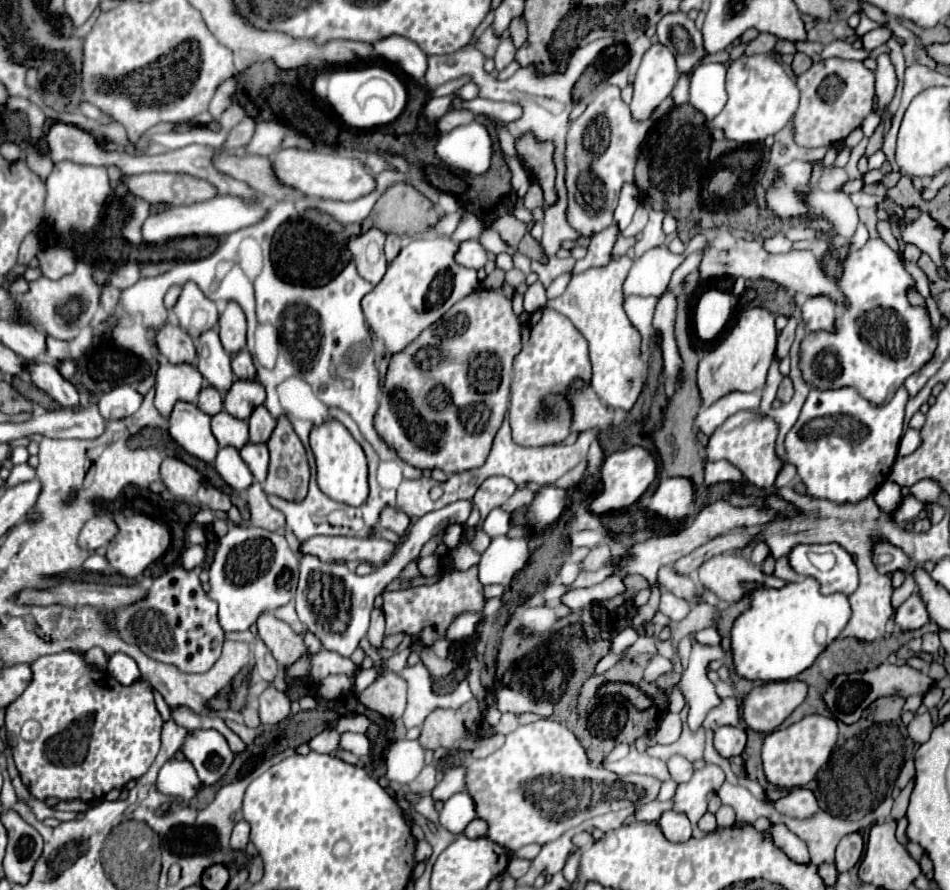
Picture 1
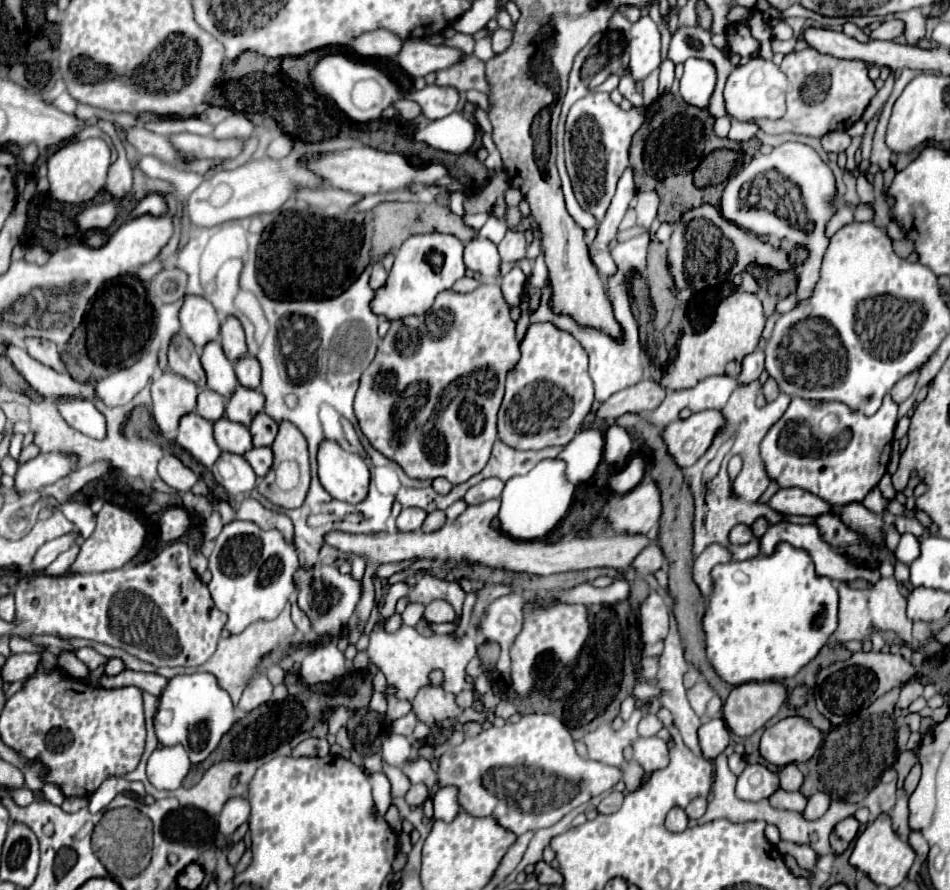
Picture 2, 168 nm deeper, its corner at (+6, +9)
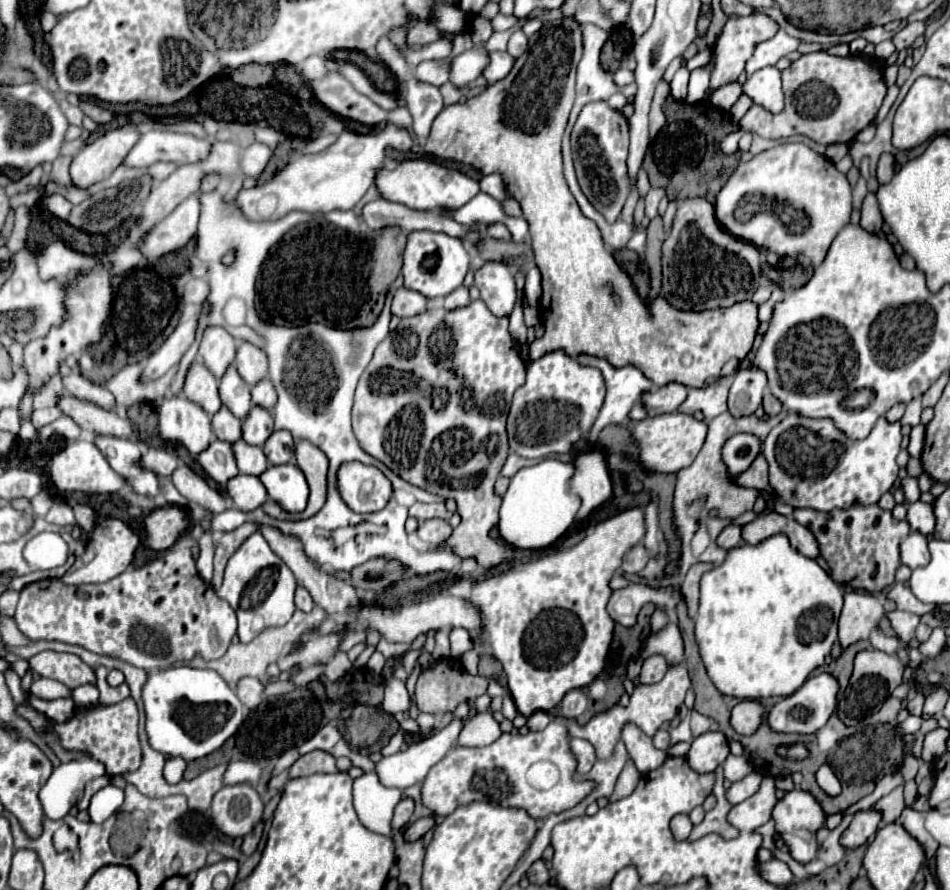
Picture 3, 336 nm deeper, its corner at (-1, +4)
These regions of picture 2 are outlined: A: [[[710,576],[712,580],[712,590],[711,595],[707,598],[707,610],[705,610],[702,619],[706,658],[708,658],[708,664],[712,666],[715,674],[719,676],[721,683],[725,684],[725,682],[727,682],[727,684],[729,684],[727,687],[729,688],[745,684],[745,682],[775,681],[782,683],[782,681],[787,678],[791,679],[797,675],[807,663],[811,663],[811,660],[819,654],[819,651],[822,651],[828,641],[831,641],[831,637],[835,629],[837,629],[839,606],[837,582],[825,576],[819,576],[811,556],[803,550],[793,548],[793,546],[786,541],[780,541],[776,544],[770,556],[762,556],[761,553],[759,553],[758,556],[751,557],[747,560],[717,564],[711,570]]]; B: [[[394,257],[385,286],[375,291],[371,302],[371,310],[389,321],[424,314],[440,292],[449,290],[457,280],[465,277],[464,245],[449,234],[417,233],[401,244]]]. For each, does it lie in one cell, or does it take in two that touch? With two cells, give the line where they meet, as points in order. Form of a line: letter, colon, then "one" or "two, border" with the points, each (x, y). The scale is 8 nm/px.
A: one
B: one

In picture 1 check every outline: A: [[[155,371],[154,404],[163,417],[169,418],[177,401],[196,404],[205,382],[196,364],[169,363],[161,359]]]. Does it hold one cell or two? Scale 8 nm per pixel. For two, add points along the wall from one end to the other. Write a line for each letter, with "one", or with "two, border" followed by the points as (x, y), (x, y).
A: one

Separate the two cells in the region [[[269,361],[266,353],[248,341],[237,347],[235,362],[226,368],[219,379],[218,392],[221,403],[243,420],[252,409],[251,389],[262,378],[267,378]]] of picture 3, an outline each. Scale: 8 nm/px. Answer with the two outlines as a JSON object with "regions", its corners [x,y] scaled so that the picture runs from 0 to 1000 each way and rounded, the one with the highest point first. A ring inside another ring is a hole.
{"regions":[[[[261,383],[249,390],[247,412],[259,431],[266,434],[282,424],[283,406],[280,397]]],[[[246,408],[238,413],[238,418],[231,426],[229,440],[233,453],[254,472],[260,469],[266,456],[264,437],[265,434],[256,428]]]]}

